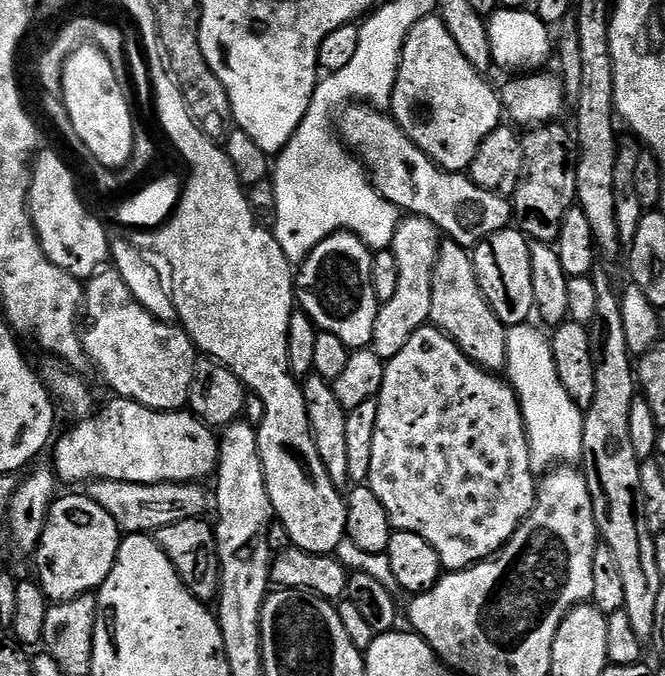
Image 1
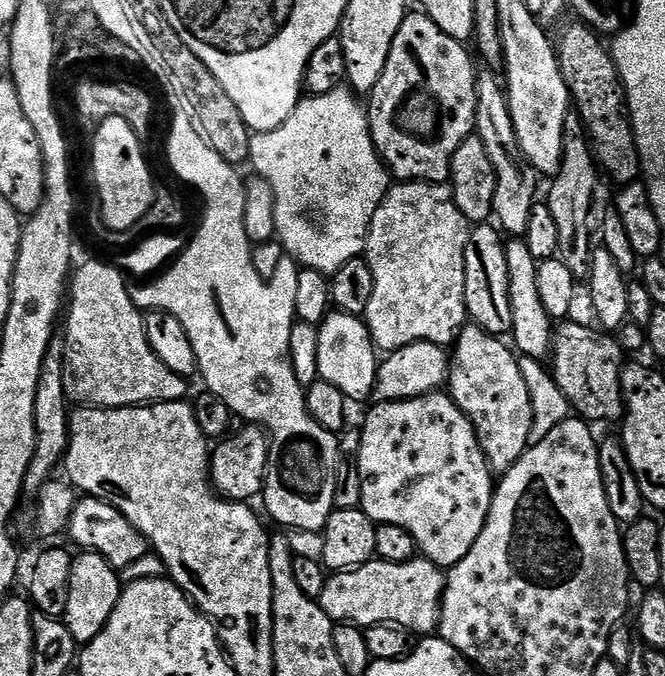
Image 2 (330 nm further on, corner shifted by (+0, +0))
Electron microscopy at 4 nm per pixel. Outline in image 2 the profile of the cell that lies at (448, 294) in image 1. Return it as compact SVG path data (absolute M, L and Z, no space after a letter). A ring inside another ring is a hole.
M471 322L465 323L450 352L450 367L446 381L447 395L451 396L452 401L468 417L473 431L476 432L476 441L480 444L480 450L488 460L489 468L496 474L503 474L514 467L518 458L530 446L528 439L532 425L532 403L530 390L526 390L526 378L522 378L517 353L504 343L503 339L490 335L486 329Z

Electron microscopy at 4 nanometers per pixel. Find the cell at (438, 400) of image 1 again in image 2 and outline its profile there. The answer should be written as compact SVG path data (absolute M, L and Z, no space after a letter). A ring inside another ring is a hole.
M440 390L432 392L428 396L419 396L413 400L395 400L392 404L378 404L369 407L369 409L368 417L364 420L364 428L359 429L360 453L356 455L358 474L360 475L360 507L377 526L381 524L402 526L402 530L406 530L406 534L410 534L410 538L414 538L419 555L423 559L432 561L441 570L450 570L455 564L462 562L462 558L466 558L466 554L470 554L470 546L474 546L474 542L478 542L478 534L482 534L482 526L486 526L486 518L490 514L492 505L494 473L480 450L480 444L476 441L476 432L473 431L472 424L464 415L464 411L452 401L451 396Z

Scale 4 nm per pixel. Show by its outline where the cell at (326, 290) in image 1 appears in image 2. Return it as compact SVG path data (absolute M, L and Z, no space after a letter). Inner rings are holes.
M329 311L328 317L318 325L317 334L317 370L319 379L338 386L345 400L367 401L376 385L378 352L372 343L372 335L367 323L361 317L345 312Z

